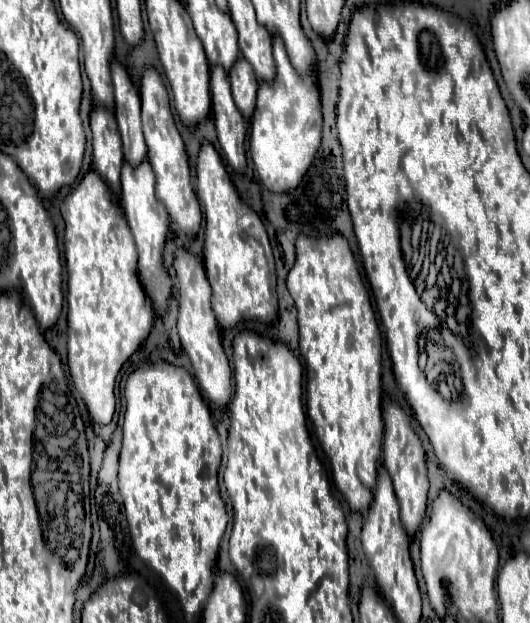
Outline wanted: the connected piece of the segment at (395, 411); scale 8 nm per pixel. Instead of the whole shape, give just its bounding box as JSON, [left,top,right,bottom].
[383,402,429,536]

